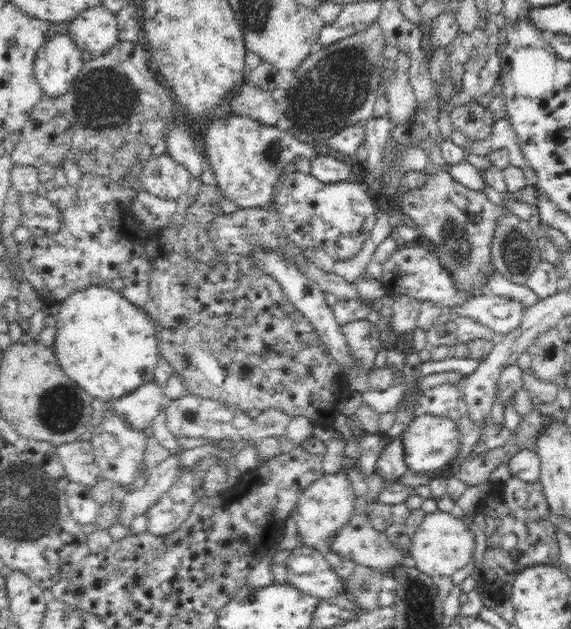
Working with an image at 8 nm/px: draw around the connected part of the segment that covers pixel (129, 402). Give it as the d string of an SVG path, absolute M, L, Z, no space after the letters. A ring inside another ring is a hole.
M147 382L130 394L112 400L109 405L128 425L139 430L152 430L152 421L162 409L164 398L162 386L156 382Z

